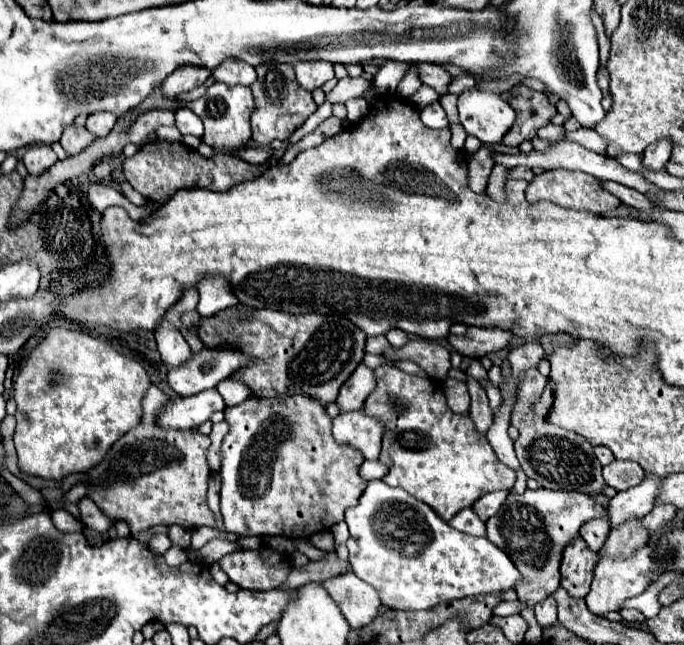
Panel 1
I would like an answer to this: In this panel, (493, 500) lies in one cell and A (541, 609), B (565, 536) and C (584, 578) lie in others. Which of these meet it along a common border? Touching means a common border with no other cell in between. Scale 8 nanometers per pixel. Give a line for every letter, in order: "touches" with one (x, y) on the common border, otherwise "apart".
A: apart
B: touches (499, 507)
C: apart

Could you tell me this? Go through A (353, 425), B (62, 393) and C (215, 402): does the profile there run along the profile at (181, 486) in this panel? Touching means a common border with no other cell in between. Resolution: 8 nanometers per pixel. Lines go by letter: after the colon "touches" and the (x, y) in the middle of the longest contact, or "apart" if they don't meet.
A: apart
B: touches (126, 432)
C: touches (169, 427)

